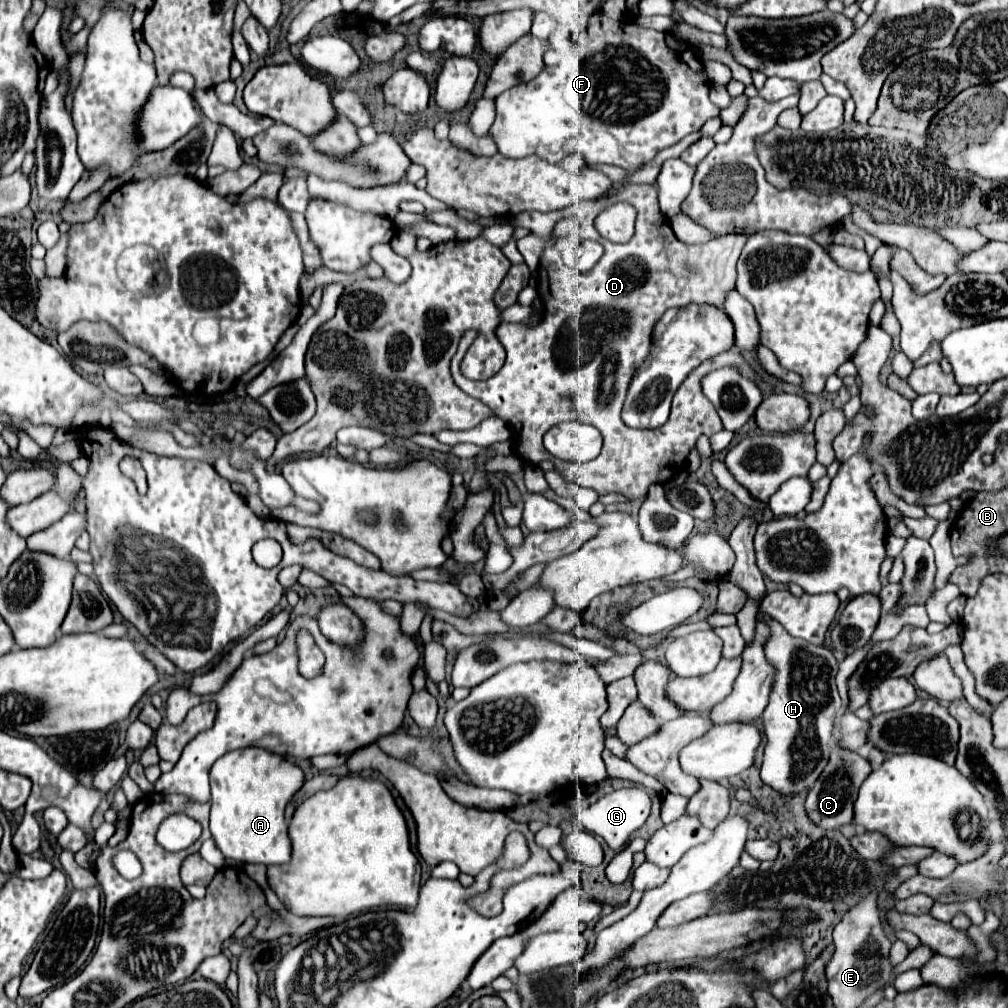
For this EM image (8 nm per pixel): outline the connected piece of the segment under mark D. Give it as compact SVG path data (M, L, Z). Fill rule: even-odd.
M644 184L626 186L610 198L580 202L578 206L570 206L558 214L544 214L544 224L548 226L540 232L536 232L540 212L522 212L512 218L512 226L526 228L530 224L534 234L550 234L550 220L554 226L556 218L562 216L576 218L580 238L600 242L604 246L604 256L590 272L580 274L576 268L564 266L560 244L552 244L550 240L538 266L538 296L542 296L540 302L544 304L542 320L528 330L510 330L510 324L506 322L496 328L496 336L504 344L508 356L502 370L486 382L468 380L460 372L460 362L476 338L476 332L468 330L460 340L456 356L452 358L452 378L468 396L482 400L498 418L510 424L516 432L516 448L522 462L538 466L540 462L550 460L570 482L592 488L600 496L622 492L630 500L642 500L650 484L662 484L662 480L668 482L686 466L686 456L702 434L712 436L720 432L718 412L700 390L700 378L704 374L732 366L738 368L742 376L752 380L764 396L774 394L774 388L756 374L756 370L736 348L732 348L730 352L722 352L690 372L678 388L678 400L672 402L672 412L664 426L656 430L632 430L620 416L630 380L644 364L644 356L650 352L654 322L674 306L714 304L722 308L726 302L726 292L736 288L736 260L746 244L746 236L728 234L706 244L680 242L658 208L656 186ZM616 202L628 202L638 212L634 236L626 244L616 244L602 238L594 226L594 218ZM568 420L584 422L570 422L570 446L578 444L578 450L598 450L600 456L594 458L592 464L564 462L544 450L542 436L558 422Z

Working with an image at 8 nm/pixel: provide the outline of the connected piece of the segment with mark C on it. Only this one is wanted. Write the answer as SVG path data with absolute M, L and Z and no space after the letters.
M834 748L830 752L828 766L824 768L822 776L816 780L816 784L812 786L812 790L808 792L808 798L804 802L808 818L824 830L834 830L834 828L840 828L844 824L850 824L852 822L852 804L858 796L860 784L868 778L868 774L870 774L868 760L856 756L848 750Z

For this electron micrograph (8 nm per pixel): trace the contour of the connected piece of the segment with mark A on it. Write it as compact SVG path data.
M264 748L232 750L218 758L210 770L210 832L220 852L240 864L272 866L290 862L292 842L284 808L302 784L304 772L296 764Z

